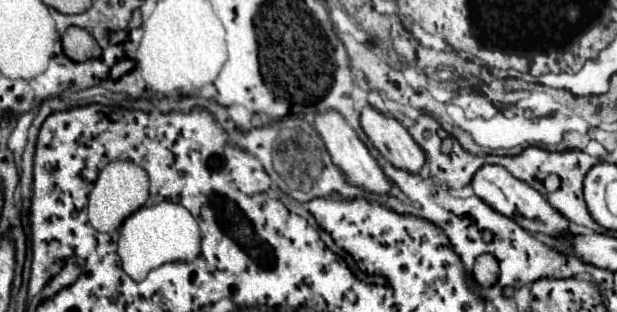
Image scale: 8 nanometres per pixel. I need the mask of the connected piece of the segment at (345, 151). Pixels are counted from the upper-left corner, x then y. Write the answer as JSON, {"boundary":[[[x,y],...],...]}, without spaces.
{"boundary":[[[328,111],[328,113],[318,113],[316,115],[316,121],[314,121],[314,127],[316,131],[320,133],[320,137],[324,139],[326,143],[326,149],[332,157],[332,163],[342,171],[344,179],[350,183],[350,185],[356,185],[356,187],[362,187],[370,193],[376,193],[376,195],[388,195],[392,191],[392,183],[388,181],[388,177],[384,175],[382,167],[376,163],[376,159],[368,153],[366,145],[358,139],[356,131],[342,119],[342,115],[338,115],[338,111]]]}

